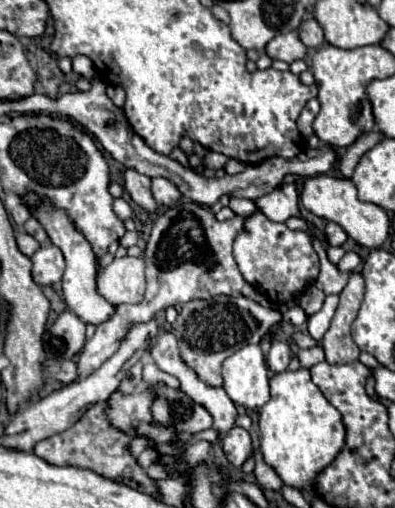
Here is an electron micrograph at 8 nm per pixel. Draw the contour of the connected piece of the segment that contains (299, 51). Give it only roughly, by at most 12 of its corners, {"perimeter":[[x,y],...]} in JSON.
{"perimeter":[[299,30],[275,36],[265,52],[287,64],[305,58]]}

